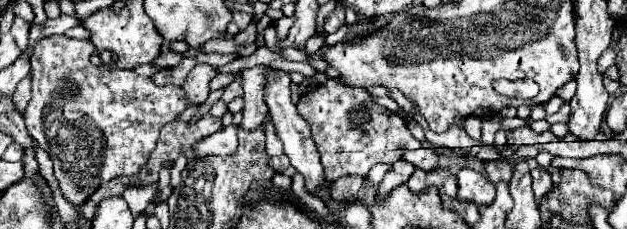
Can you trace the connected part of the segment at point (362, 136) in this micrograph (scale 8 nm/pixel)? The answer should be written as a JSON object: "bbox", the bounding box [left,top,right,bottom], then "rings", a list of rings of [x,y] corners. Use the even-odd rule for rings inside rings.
{"bbox":[297,79,421,183],"rings":[[[327,79],[323,85],[317,85],[309,91],[305,91],[297,103],[299,115],[309,123],[311,137],[317,145],[317,151],[321,155],[321,165],[325,171],[325,179],[329,183],[347,177],[347,175],[361,175],[365,177],[369,169],[377,163],[387,163],[393,167],[399,159],[403,159],[403,151],[407,149],[421,149],[421,141],[417,141],[411,131],[407,129],[407,123],[403,117],[391,113],[389,109],[381,107],[373,101],[373,95],[367,89],[355,89],[339,83],[339,79]],[[339,153],[377,153],[387,157],[335,157]]]}

